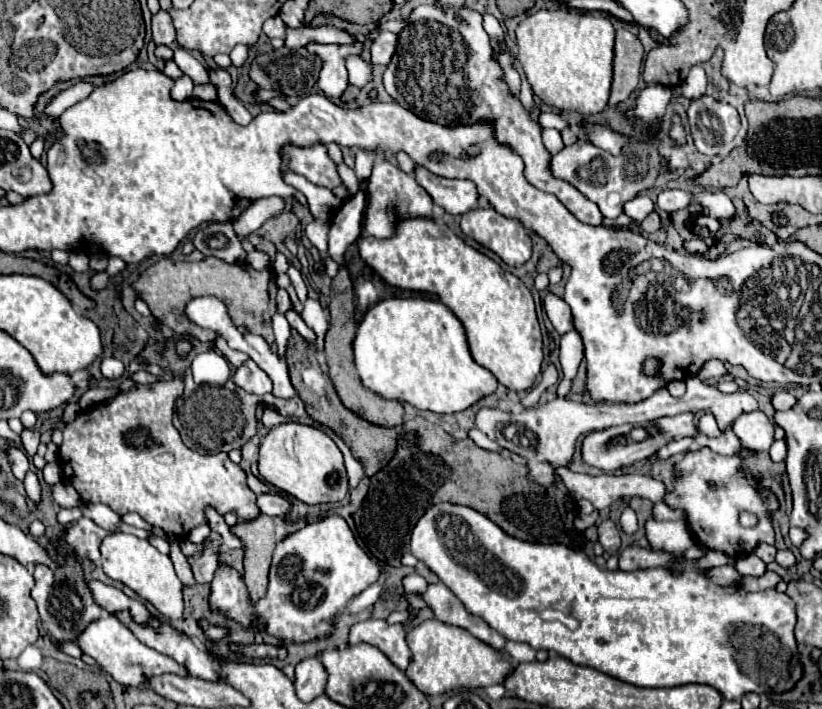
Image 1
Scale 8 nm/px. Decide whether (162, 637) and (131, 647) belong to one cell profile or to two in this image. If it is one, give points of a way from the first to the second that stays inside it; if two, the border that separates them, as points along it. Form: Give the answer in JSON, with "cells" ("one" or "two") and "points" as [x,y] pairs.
{"cells":"two","points":[[115,615],[144,645],[147,645],[147,648],[155,649],[155,652],[171,657],[189,674]]}

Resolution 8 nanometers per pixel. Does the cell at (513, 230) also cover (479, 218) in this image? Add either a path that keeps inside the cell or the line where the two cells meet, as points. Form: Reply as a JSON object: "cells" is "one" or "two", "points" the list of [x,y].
{"cells":"one","points":[[496,226]]}

